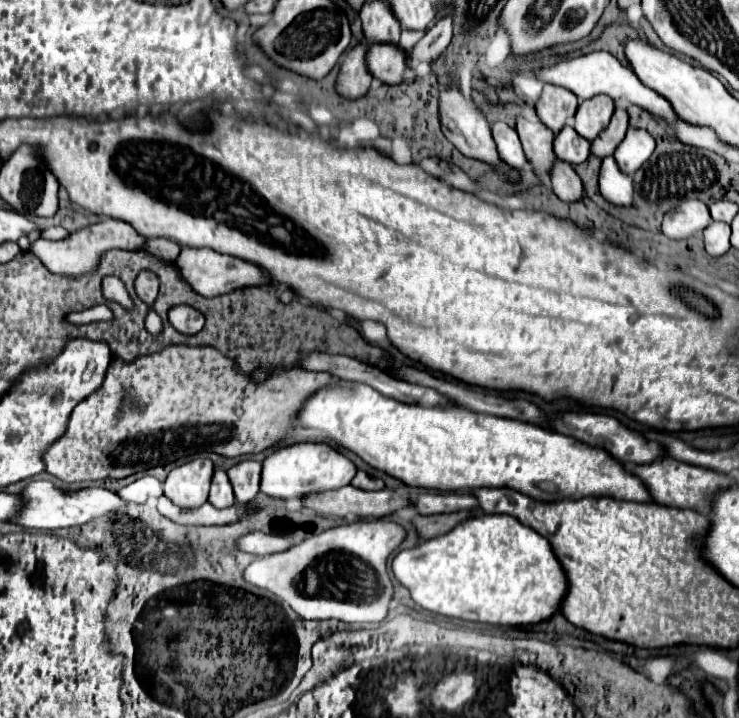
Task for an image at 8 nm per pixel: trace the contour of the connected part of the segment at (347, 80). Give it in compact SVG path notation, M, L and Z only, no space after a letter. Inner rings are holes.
M362 41L358 43L346 57L346 61L340 67L336 91L348 99L356 99L366 95L372 75L366 65L366 53L368 53L368 43Z

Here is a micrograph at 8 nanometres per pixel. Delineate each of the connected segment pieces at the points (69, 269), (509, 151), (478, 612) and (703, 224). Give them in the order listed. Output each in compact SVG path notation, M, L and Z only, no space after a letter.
M108 219L96 225L88 225L84 229L78 229L70 233L66 239L48 240L40 237L31 245L33 252L41 262L56 275L64 275L70 279L78 279L82 275L90 275L98 269L98 261L102 255L110 249L140 249L148 239L142 237L130 223L120 221L120 219Z
M494 123L492 125L492 137L496 141L498 155L506 165L510 165L512 169L522 169L528 163L516 129L508 127L506 123Z
M476 513L460 525L434 539L420 541L412 549L400 551L392 561L392 573L400 585L410 589L416 605L444 617L480 621L490 625L528 625L540 623L560 609L566 593L566 577L548 539L522 525L512 515Z
M682 201L676 209L666 213L662 221L662 233L670 239L688 239L700 235L710 223L710 211L702 201Z

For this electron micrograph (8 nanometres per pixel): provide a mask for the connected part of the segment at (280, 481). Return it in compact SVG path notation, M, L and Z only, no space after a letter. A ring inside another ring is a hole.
M296 443L290 447L282 447L268 455L262 463L262 479L260 491L276 497L276 499L302 499L310 493L334 491L348 485L356 475L356 467L342 453L332 449L326 443Z

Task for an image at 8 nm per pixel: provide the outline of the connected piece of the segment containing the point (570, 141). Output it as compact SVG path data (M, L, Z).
M566 125L554 137L554 153L562 161L578 165L578 163L588 159L588 155L590 155L590 143L584 137L580 137L570 125Z

